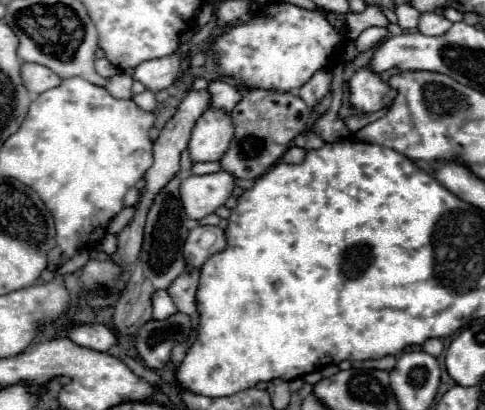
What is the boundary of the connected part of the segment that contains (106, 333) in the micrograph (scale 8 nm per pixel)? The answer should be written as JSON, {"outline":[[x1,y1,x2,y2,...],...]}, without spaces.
{"outline":[[91,324,91,326,75,326,67,334,75,344,97,350,97,352,107,352,111,346,117,344,117,334,107,328,105,324]]}

